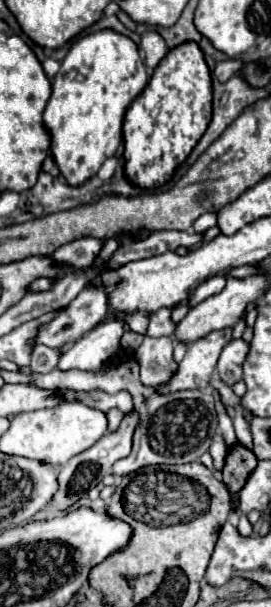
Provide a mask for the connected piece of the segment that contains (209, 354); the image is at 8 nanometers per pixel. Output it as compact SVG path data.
M219 329L219 331L211 331L209 335L201 337L199 341L189 343L187 353L179 365L179 371L173 375L173 379L159 387L161 393L173 393L173 391L181 391L181 389L205 389L221 349L231 341L231 329Z

